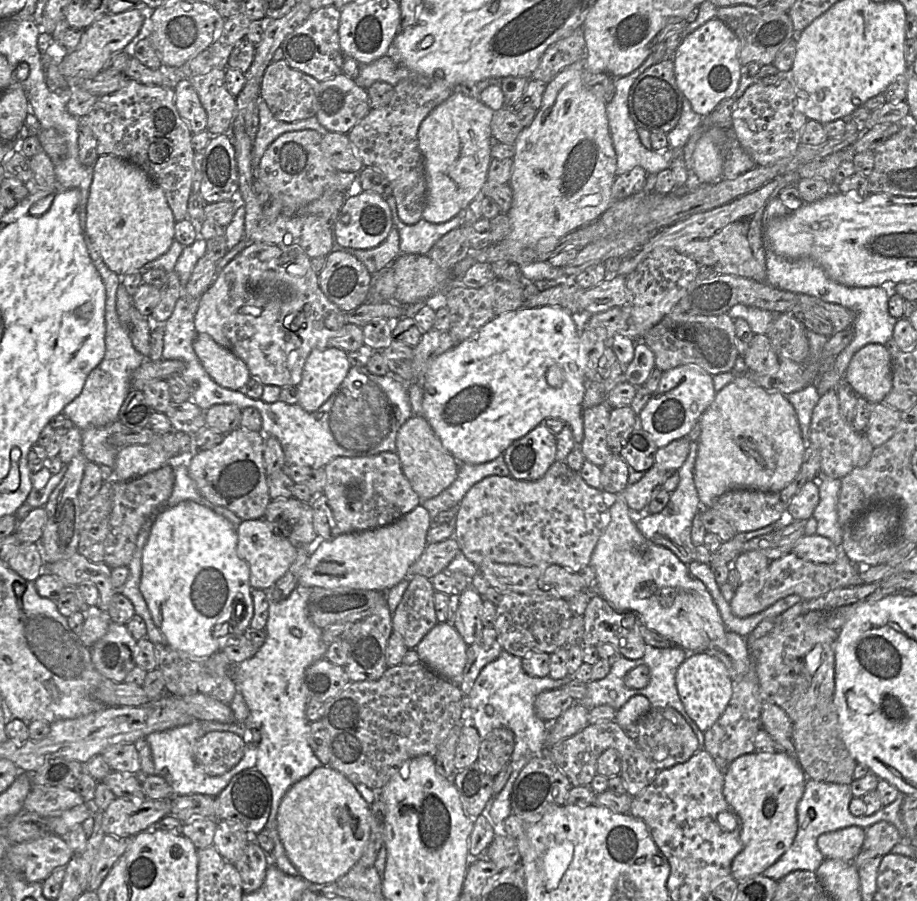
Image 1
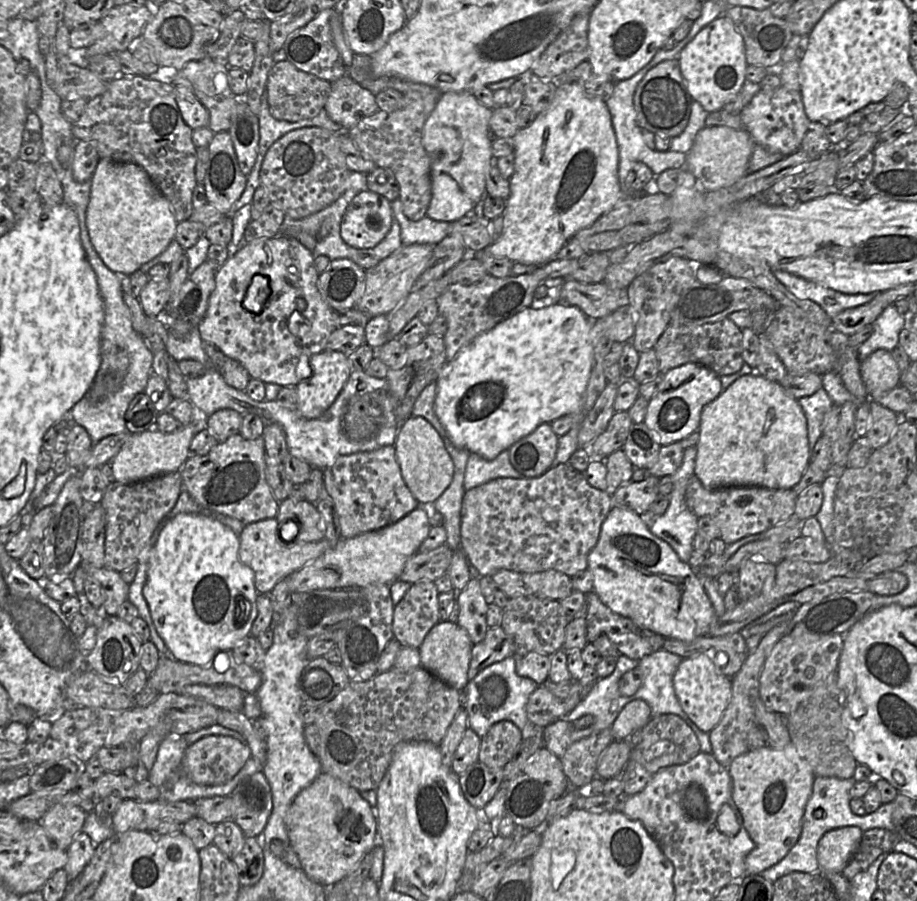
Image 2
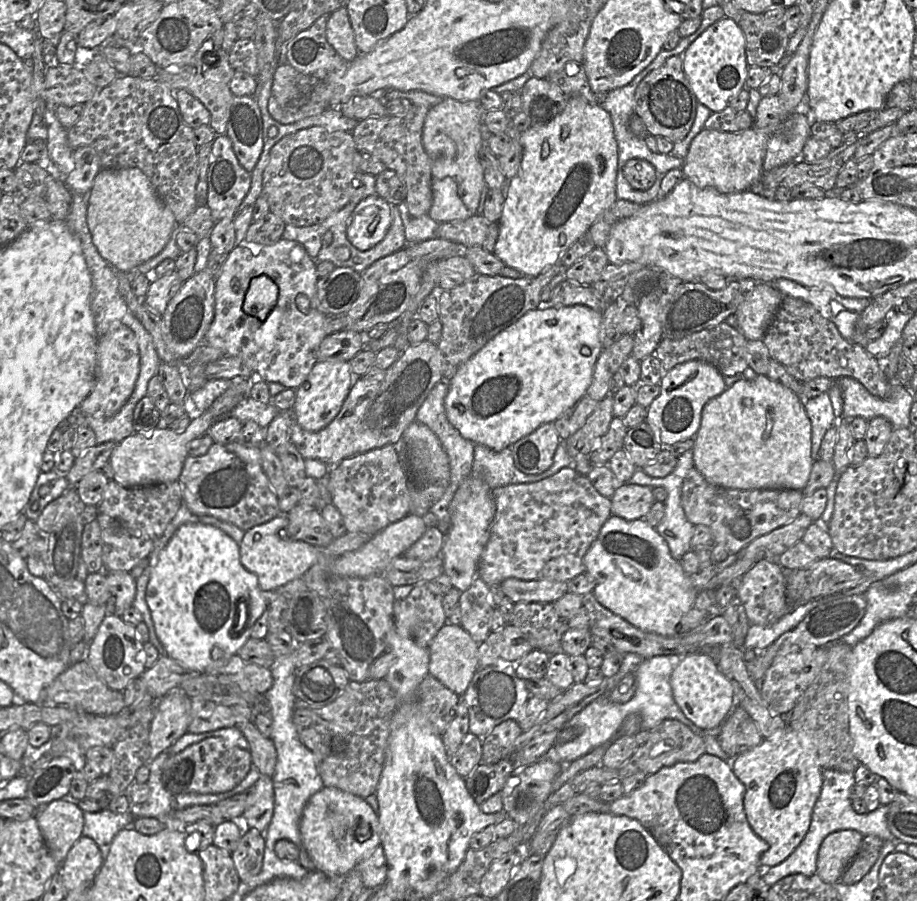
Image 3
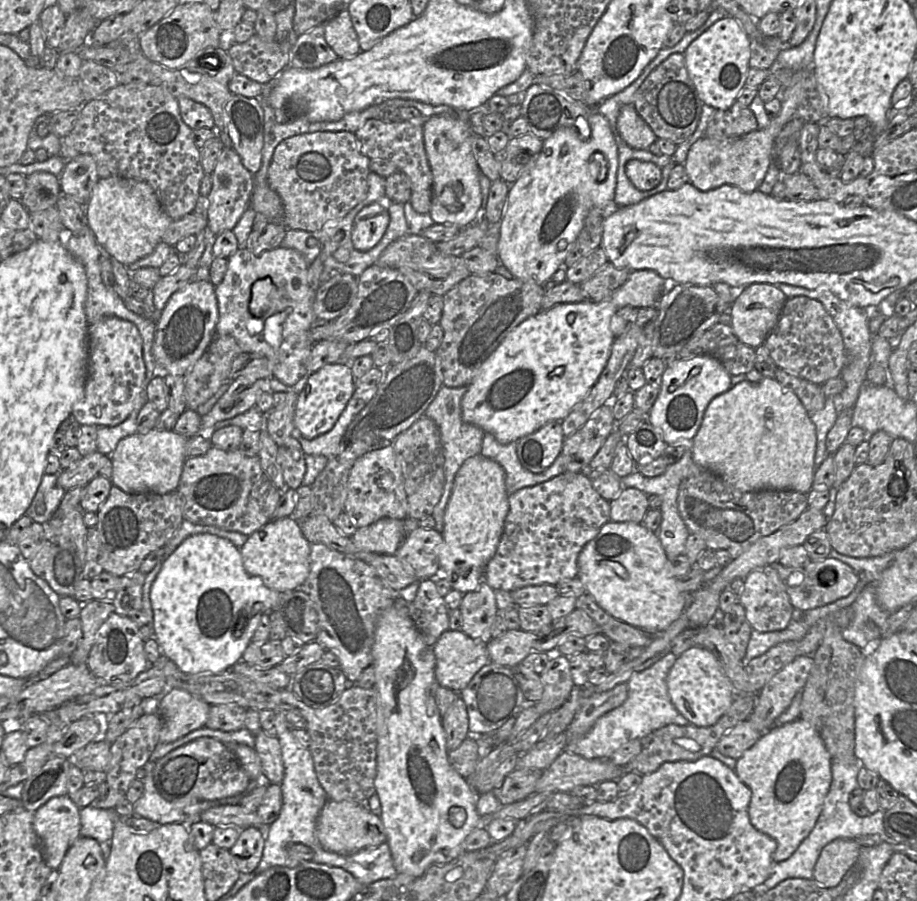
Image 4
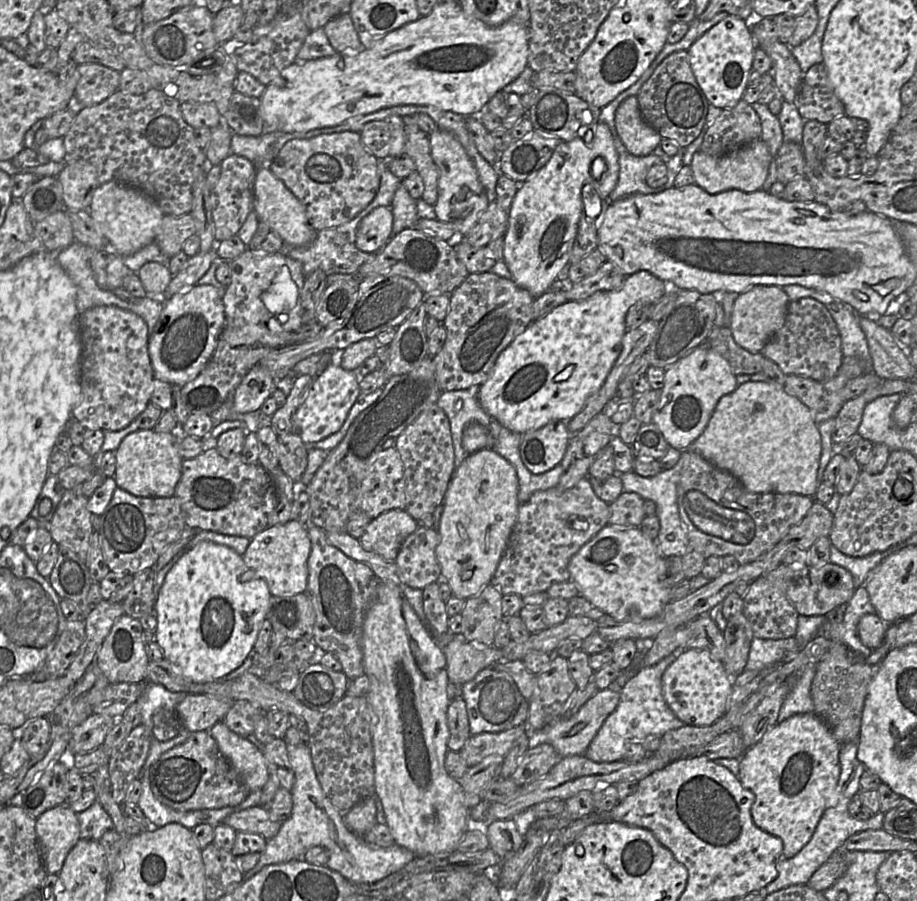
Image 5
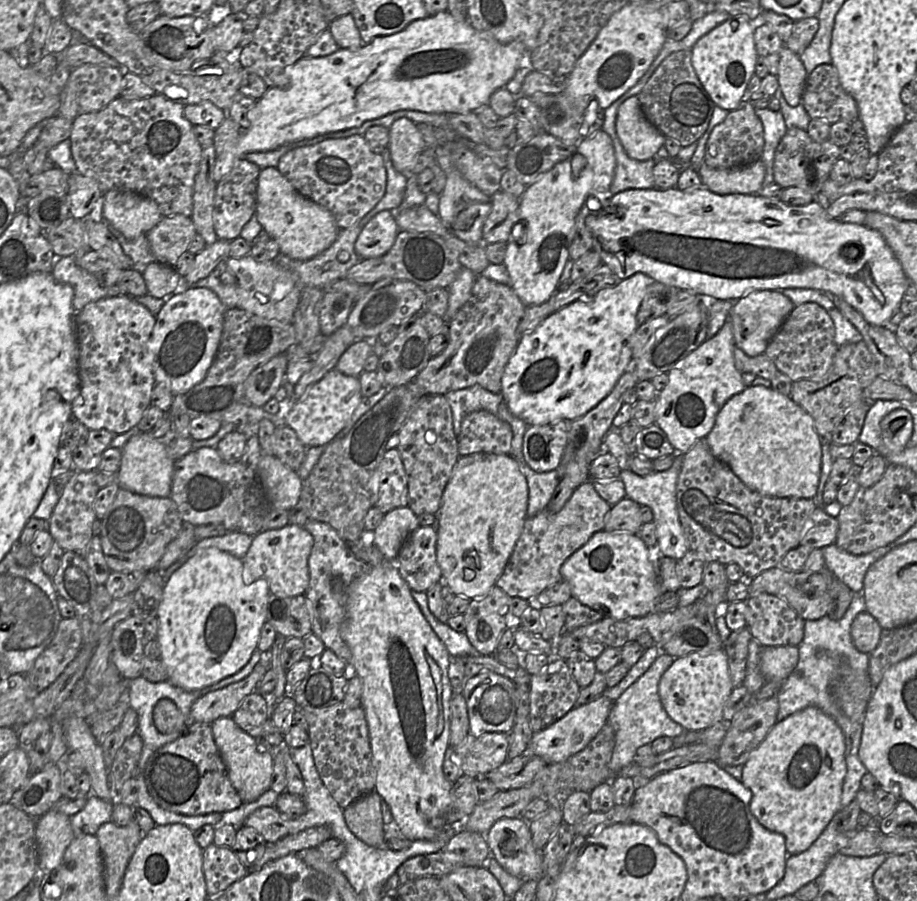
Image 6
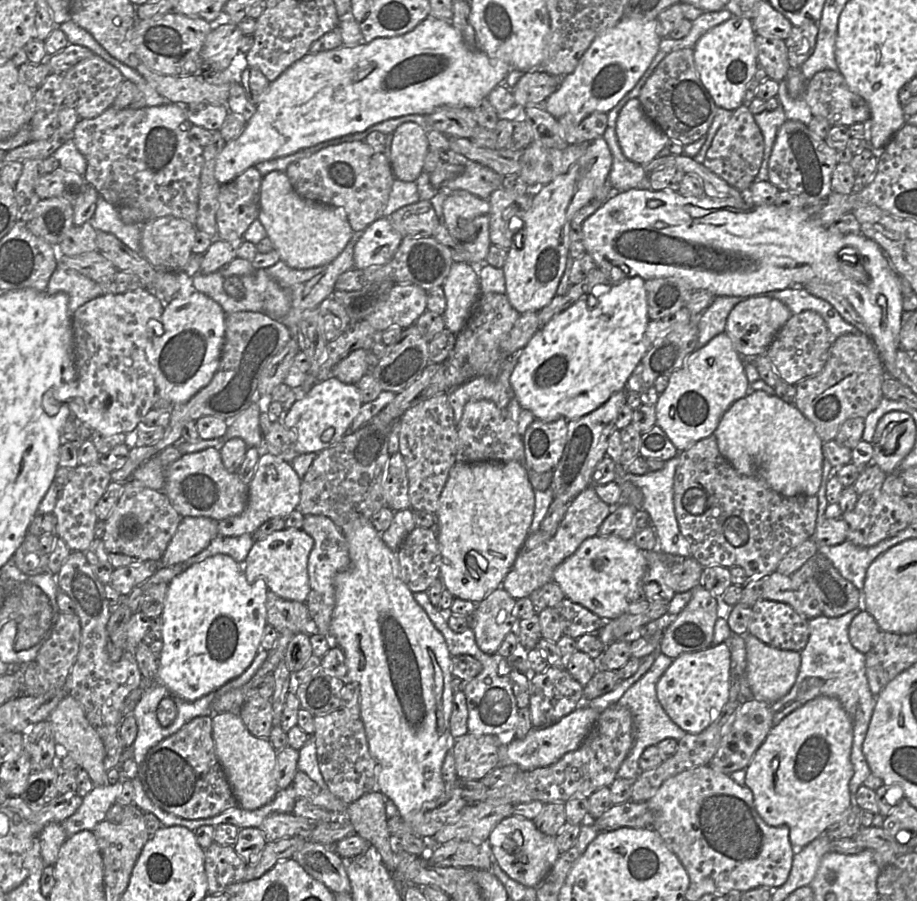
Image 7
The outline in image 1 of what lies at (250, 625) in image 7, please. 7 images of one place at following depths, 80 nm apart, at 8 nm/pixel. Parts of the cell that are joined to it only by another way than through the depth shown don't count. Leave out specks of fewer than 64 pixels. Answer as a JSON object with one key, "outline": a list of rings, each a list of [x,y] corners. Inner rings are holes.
{"outline":[[[183,501],[173,506],[169,509],[166,509],[160,513],[149,533],[146,545],[143,549],[143,558],[142,558],[142,577],[140,582],[140,591],[147,603],[148,609],[152,616],[152,619],[157,626],[157,628],[164,635],[166,642],[173,649],[188,654],[196,658],[208,658],[217,652],[223,652],[224,647],[226,647],[229,642],[238,635],[243,635],[244,632],[250,627],[250,622],[254,616],[254,603],[252,598],[252,587],[250,585],[250,569],[248,564],[239,557],[237,553],[237,544],[238,544],[238,534],[237,527],[231,523],[224,516],[217,514],[209,507],[198,504],[193,501]],[[238,602],[242,602],[245,605],[245,614],[243,617],[234,625],[234,607]],[[229,623],[229,631],[226,635],[222,637],[213,636],[212,632],[214,626],[219,624]]]}

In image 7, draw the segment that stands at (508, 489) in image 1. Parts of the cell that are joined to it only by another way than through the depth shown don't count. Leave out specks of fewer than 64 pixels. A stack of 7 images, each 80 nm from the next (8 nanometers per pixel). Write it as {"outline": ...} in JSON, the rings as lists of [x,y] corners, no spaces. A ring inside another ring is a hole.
{"outline":[[[589,486],[569,504],[557,532],[548,535],[541,530],[530,533],[522,545],[516,560],[502,582],[502,587],[514,599],[529,597],[533,591],[553,581],[555,569],[576,552],[582,542],[598,535],[598,530],[612,512],[612,507],[596,493],[594,486]]]}

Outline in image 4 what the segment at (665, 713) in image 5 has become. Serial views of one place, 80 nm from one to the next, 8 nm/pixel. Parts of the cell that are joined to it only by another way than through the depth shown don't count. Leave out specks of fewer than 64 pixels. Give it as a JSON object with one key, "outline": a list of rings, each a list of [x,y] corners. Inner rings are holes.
{"outline":[[[670,652],[649,668],[634,673],[627,683],[628,698],[626,701],[601,716],[585,736],[576,742],[567,743],[564,751],[586,759],[610,758],[624,743],[630,740],[640,740],[665,725],[691,725],[674,707],[668,693],[667,677],[676,659],[677,656]]]}

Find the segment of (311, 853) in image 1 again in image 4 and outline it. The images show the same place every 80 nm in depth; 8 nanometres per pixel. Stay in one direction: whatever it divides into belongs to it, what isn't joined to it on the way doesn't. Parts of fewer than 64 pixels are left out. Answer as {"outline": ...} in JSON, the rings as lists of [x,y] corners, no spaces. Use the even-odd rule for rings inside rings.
{"outline":[[[330,799],[325,803],[317,818],[316,835],[326,851],[340,855],[349,855],[363,849],[374,848],[386,843],[387,840],[381,819],[366,807],[366,803],[337,802]]]}

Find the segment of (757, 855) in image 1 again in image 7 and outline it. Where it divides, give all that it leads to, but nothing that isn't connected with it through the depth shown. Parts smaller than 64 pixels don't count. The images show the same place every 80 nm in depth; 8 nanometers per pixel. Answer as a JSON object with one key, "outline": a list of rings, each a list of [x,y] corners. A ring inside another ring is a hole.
{"outline":[[[819,696],[773,726],[745,769],[745,786],[753,793],[757,813],[769,826],[787,825],[793,849],[802,849],[824,834],[854,803],[854,796],[849,790],[853,776],[850,760],[852,742],[852,722],[840,702],[832,697]]]}

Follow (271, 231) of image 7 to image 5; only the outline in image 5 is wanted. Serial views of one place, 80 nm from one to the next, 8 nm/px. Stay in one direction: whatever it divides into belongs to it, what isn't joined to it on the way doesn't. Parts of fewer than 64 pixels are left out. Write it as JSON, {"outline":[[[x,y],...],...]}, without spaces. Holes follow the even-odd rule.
{"outline":[[[259,167],[256,172],[254,211],[259,221],[265,222],[286,244],[307,246],[316,238],[317,231],[309,224],[303,204],[268,167]]]}

